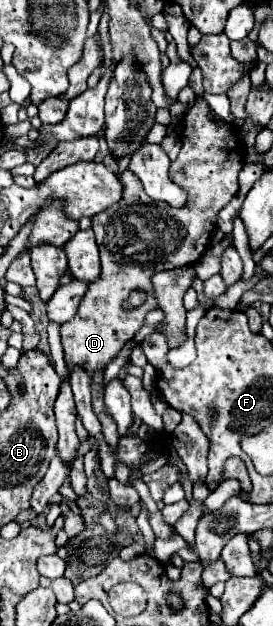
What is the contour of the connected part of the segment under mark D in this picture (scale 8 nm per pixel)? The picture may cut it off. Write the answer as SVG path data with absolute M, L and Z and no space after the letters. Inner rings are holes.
M196 99L196 103L182 115L180 143L184 145L178 157L170 163L170 179L188 193L186 207L174 209L168 203L152 201L144 189L138 187L134 173L126 169L120 177L124 189L118 205L92 217L102 273L98 281L90 283L76 317L60 327L62 347L70 369L82 365L92 373L94 369L106 367L116 357L122 345L140 331L146 313L158 309L152 275L200 261L214 235L218 211L238 193L238 173L246 163L244 147L232 123L218 117L204 99ZM134 289L146 289L146 303L126 311L124 301Z

